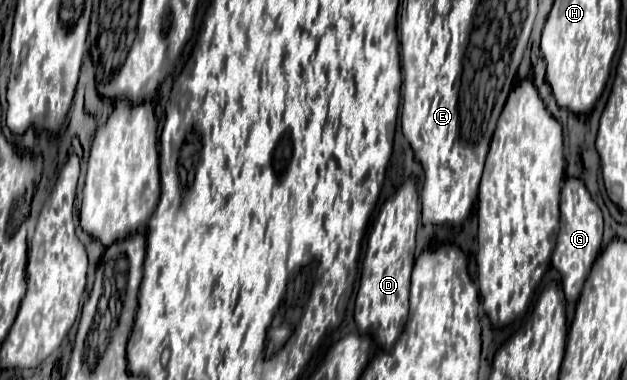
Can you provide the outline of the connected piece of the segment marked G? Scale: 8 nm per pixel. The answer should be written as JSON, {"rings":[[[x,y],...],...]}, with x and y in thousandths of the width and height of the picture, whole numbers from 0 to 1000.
{"rings":[[[901,468],[895,495],[895,589],[879,695],[892,711],[898,732],[898,768],[907,795],[920,795],[923,784],[930,742],[943,711],[943,695],[959,663],[959,621],[962,621],[962,563],[955,542],[943,526],[930,474]]]}

